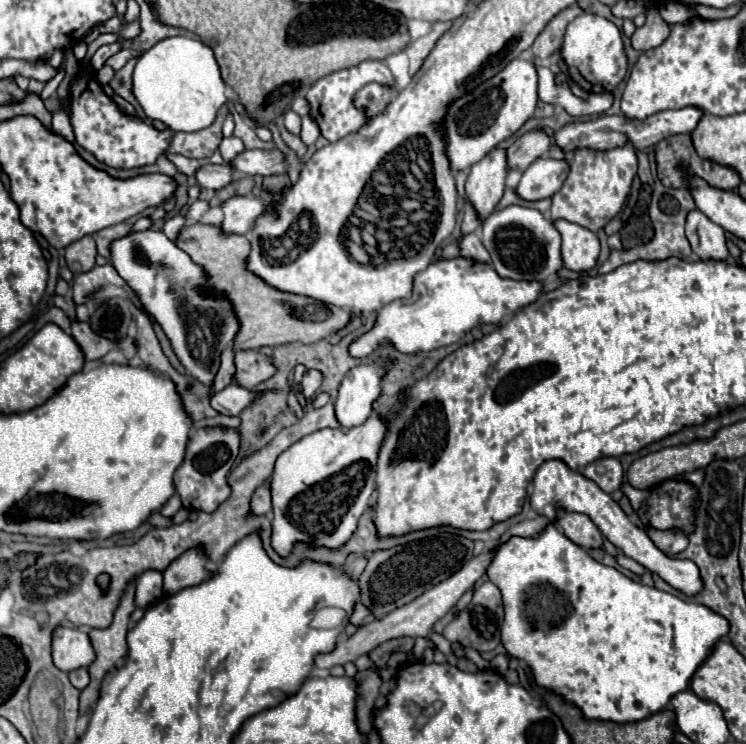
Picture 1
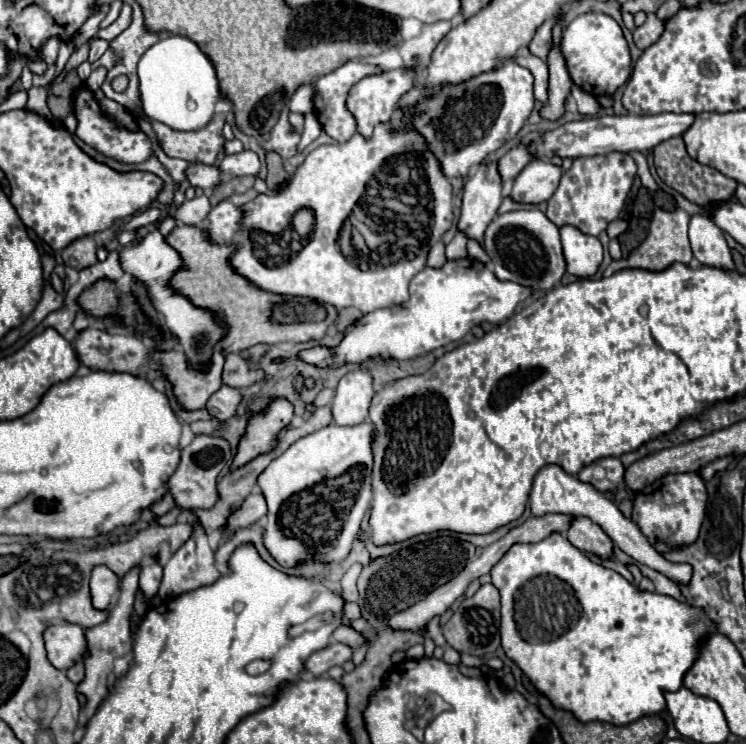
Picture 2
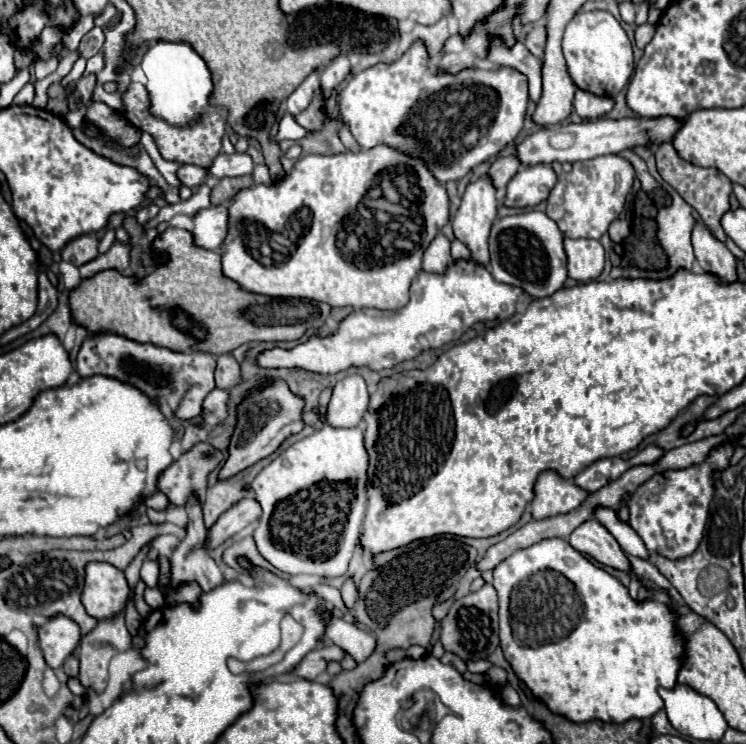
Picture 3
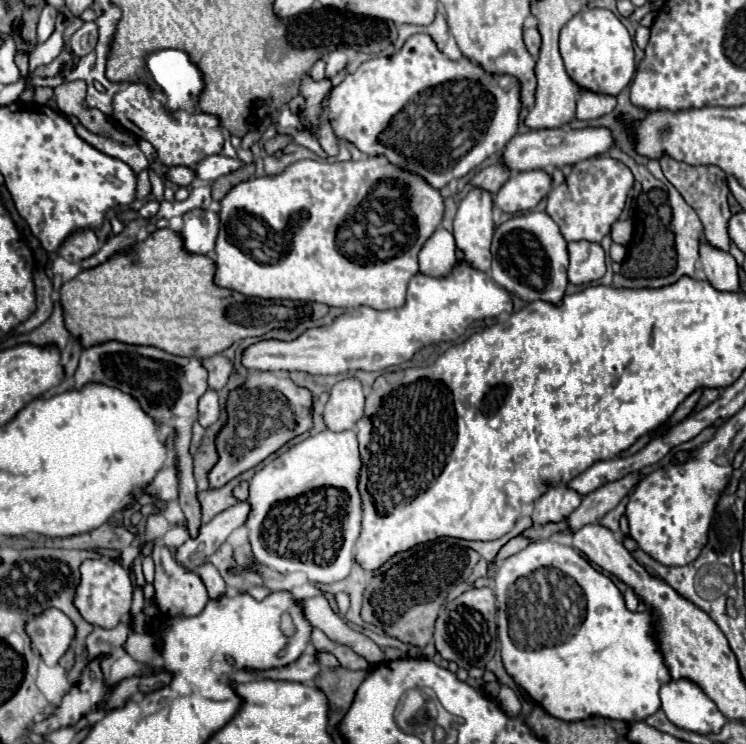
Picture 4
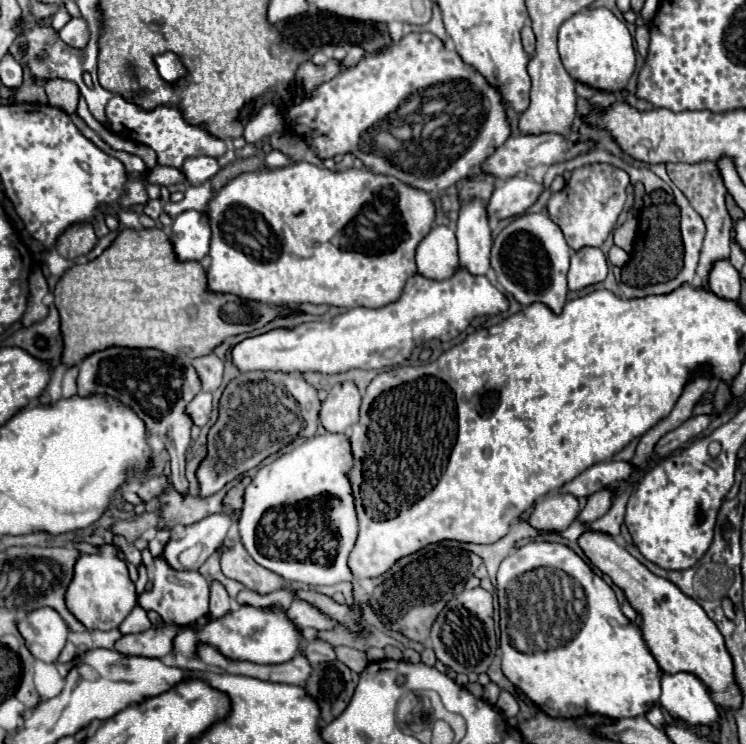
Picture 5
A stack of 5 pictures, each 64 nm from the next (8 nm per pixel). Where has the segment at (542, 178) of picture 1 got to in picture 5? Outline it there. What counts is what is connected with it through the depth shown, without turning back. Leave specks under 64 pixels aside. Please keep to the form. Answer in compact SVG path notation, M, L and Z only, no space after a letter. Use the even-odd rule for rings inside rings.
M514 176L504 182L500 182L492 198L488 200L488 218L496 220L506 220L510 216L520 216L524 214L540 196L542 186L534 182L530 176Z

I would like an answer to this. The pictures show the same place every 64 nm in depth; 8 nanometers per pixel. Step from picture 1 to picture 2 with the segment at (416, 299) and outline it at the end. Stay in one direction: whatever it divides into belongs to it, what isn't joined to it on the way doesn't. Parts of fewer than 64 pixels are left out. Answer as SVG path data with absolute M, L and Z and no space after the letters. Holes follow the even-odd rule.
M448 260L442 268L424 268L410 282L410 302L398 308L382 308L364 314L356 320L340 340L338 346L312 346L298 352L298 358L316 368L340 368L344 364L362 364L370 358L410 360L430 350L460 340L472 326L482 322L500 324L510 318L520 300L530 296L530 288L514 282L496 280L494 272L474 260Z

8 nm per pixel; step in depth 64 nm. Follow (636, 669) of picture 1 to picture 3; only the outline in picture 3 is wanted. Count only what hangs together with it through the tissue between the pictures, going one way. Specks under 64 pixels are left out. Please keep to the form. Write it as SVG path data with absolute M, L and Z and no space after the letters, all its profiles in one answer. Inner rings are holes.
M550 538L550 540L542 540L530 548L518 550L514 552L510 558L506 558L504 562L500 562L494 568L494 580L492 586L498 592L498 616L500 616L500 646L504 652L504 658L510 662L514 674L532 690L532 694L536 698L540 698L544 704L548 704L548 708L556 714L562 714L564 718L572 720L572 722L588 722L588 720L602 720L602 722L626 722L626 720L646 720L650 716L654 716L662 706L662 698L658 696L658 688L674 688L676 684L676 674L678 668L682 664L682 656L684 656L684 642L682 636L676 632L676 616L670 610L668 604L660 604L660 602L634 602L628 596L628 590L608 572L604 572L602 568L594 566L588 558L584 558L578 550L574 550L568 542L560 540L560 538Z

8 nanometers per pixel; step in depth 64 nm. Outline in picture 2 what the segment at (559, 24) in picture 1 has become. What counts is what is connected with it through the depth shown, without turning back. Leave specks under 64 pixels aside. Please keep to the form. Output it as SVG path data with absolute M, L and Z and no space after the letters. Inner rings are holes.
M548 18L538 30L536 30L536 34L534 34L534 38L532 38L532 42L528 44L528 48L530 48L530 52L534 54L534 56L538 56L538 58L542 58L542 60L546 60L546 56L548 56L548 50L550 50L550 44L552 44L552 26L554 26L554 18Z

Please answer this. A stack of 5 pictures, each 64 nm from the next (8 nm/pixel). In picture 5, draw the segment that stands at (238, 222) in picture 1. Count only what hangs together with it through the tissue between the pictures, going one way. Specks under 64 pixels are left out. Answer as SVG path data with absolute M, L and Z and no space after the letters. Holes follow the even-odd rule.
M196 210L178 214L172 224L170 242L174 246L176 260L200 262L208 254L208 244L210 244L208 216L196 212Z

